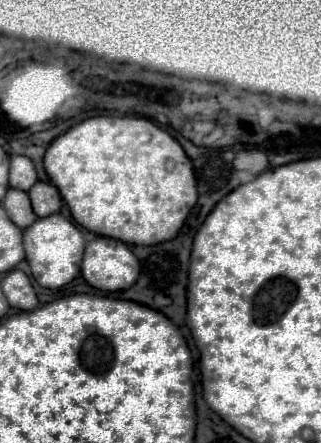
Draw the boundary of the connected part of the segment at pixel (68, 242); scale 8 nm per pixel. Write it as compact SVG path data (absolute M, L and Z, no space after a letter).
M54 213L42 219L36 219L26 231L24 231L24 251L26 259L30 263L30 271L34 279L48 289L58 289L62 285L68 285L78 273L82 265L82 253L84 253L84 235L76 225L72 225L64 215Z

